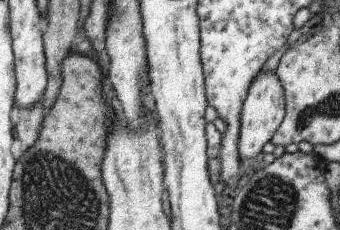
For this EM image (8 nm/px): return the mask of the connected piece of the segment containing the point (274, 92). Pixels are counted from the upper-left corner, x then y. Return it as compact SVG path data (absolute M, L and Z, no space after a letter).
M257 71L251 80L245 100L240 110L240 127L237 141L240 166L244 167L247 174L260 164L261 147L269 141L282 121L284 113L284 96L280 80L274 71Z

